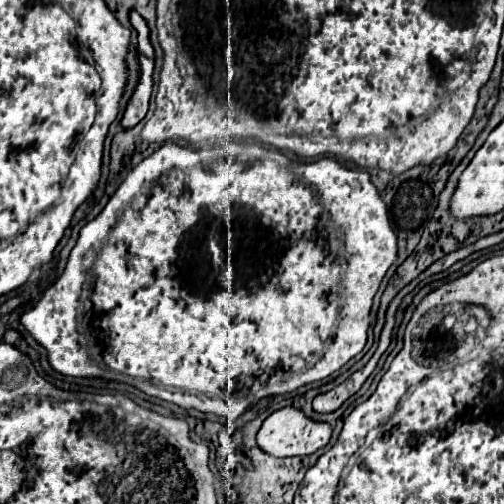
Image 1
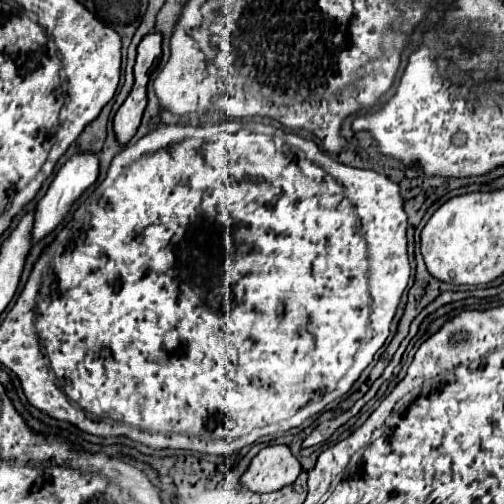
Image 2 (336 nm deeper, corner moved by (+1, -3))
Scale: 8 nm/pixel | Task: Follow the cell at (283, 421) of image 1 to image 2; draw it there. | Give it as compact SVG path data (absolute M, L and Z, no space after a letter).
M267 446L251 460L241 484L251 492L265 494L293 484L299 474L301 464L287 446Z

